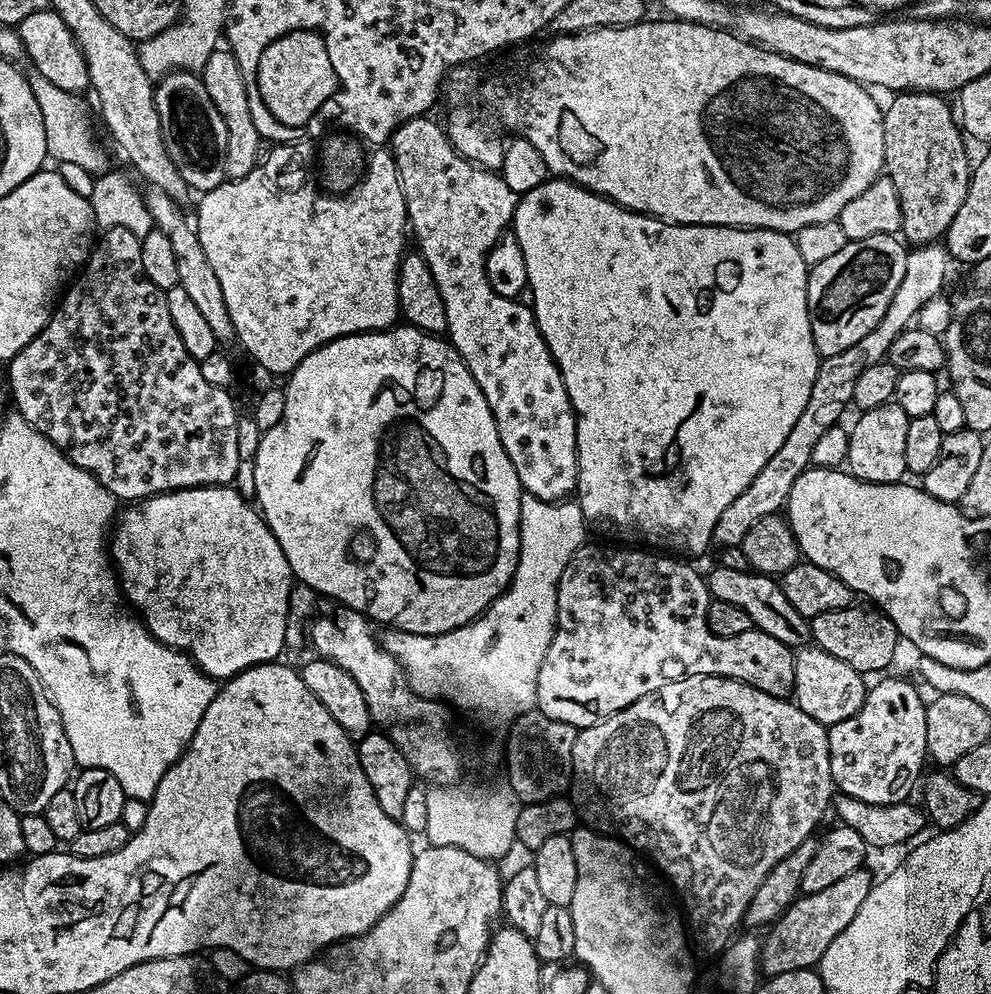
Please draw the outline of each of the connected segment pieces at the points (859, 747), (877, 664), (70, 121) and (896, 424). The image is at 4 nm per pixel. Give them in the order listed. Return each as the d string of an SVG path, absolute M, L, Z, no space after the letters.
M892 676L869 687L864 694L864 705L850 718L828 728L830 742L830 774L832 783L843 795L862 798L862 802L893 804L911 797L912 787L919 785L928 756L926 746L926 700L908 680Z
M854 602L842 610L826 610L826 614L811 617L810 636L815 647L842 658L846 666L854 666L862 674L880 672L892 664L896 656L896 647L902 644L900 632L888 615L875 606L863 608L860 602Z
M31 66L25 67L23 74L38 102L38 110L42 110L42 126L46 126L49 157L56 162L74 162L94 174L109 171L108 156L92 133L92 120L88 117L83 102L80 101L81 97L74 92L58 90L58 86L46 82L46 78L42 78L42 74L38 74L38 70Z
M889 402L882 406L863 409L856 425L848 433L849 448L846 461L847 471L860 480L871 484L898 484L905 479L906 426L910 417L902 406Z

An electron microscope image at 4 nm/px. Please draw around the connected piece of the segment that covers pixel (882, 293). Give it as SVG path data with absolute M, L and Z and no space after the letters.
M870 234L870 238L850 240L846 246L842 246L842 250L838 250L838 254L811 265L808 274L808 313L814 346L821 357L842 354L842 350L850 350L854 342L858 342L865 334L870 334L870 330L874 330L874 326L882 322L886 306L890 306L891 299L902 283L909 254L909 249L896 239L895 235Z

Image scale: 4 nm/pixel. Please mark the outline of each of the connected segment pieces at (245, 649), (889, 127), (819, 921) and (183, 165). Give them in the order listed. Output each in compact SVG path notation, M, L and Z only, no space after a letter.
M211 484L205 488L183 488L177 492L163 492L157 496L149 496L148 499L133 503L131 506L125 508L128 509L126 509L125 512L123 509L123 511L119 513L118 519L114 524L114 533L116 532L116 537L114 537L113 540L111 537L110 540L110 556L114 561L114 571L120 581L120 591L123 599L125 601L129 600L129 602L133 604L131 607L135 609L137 613L144 612L140 614L142 614L142 619L148 629L148 633L152 637L156 640L161 640L162 643L166 646L170 646L174 650L186 650L188 655L191 656L192 661L198 665L200 671L205 672L207 676L211 676L212 679L217 682L228 680L231 676L236 676L239 672L244 672L247 668L253 668L255 664L267 664L275 661L277 657L279 657L276 655L278 655L282 650L285 651L286 645L284 639L286 638L286 630L288 629L288 610L292 603L292 590L294 587L294 577L292 571L290 570L290 562L286 562L286 554L282 554L282 546L278 546L278 538L274 538L274 534L268 529L268 524L264 520L264 517L260 515L259 511L257 511L257 509L249 503L242 493L236 491L235 487L232 486Z
M905 90L891 97L884 114L884 172L894 182L898 190L898 202L902 206L902 236L909 245L917 246L939 241L954 222L958 206L966 198L968 181L972 178L972 168L968 164L968 148L964 145L965 133L958 123L957 113L938 92L914 92Z
M867 867L859 868L854 874L846 874L846 878L826 886L826 890L805 892L796 897L796 901L771 925L766 934L768 938L763 939L760 967L765 977L771 978L790 970L815 969L819 965L830 942L850 926L854 914L858 914L862 902L866 902L866 894L870 894L874 883L874 876L868 871Z
M170 72L167 76L159 77L154 95L158 122L162 126L162 142L166 142L166 154L170 154L174 166L178 166L178 174L182 174L189 189L196 191L197 188L197 193L203 194L223 184L226 179L226 122L222 122L222 114L218 114L214 102L210 102L210 94L206 94L203 79L195 72Z

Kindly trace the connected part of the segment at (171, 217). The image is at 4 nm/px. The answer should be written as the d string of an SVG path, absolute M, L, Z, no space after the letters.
M149 187L144 192L144 201L152 215L152 223L157 231L166 234L170 238L170 246L174 249L174 258L178 262L179 287L190 294L190 299L196 303L199 312L206 317L206 322L210 322L210 330L214 330L214 338L217 345L233 343L236 340L234 322L230 322L230 310L226 310L226 298L222 298L222 286L218 286L218 277L214 275L214 270L210 262L206 259L206 254L202 250L202 242L198 242L195 223L186 213L180 209L178 201L166 194L160 188Z

